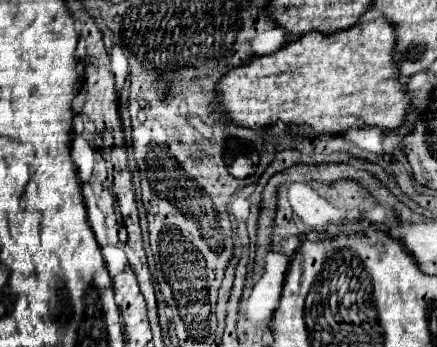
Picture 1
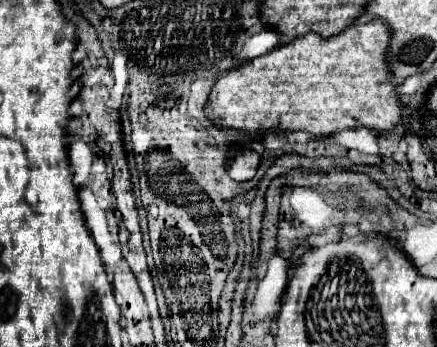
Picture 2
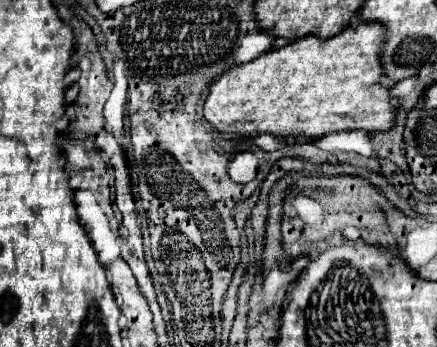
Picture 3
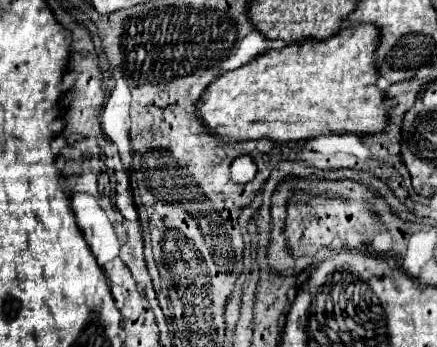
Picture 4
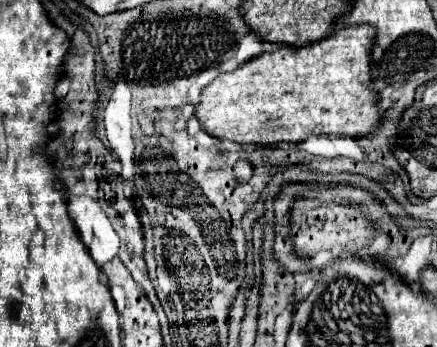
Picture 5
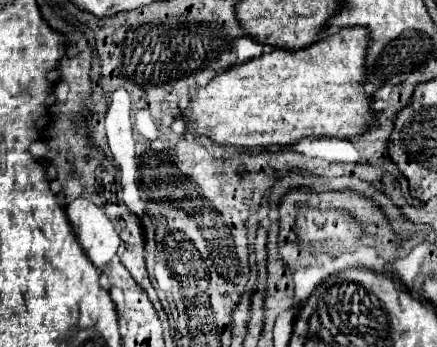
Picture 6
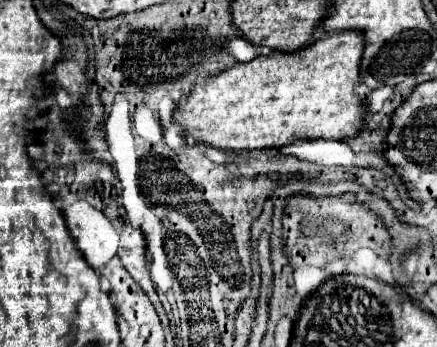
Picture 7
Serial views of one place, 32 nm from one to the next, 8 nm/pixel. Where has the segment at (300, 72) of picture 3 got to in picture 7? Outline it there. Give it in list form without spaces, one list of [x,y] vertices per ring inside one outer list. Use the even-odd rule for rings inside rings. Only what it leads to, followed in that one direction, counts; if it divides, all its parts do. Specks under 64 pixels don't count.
[[[356,30],[334,32],[324,36],[298,52],[272,52],[270,56],[256,56],[246,64],[236,64],[230,70],[208,76],[204,84],[196,84],[184,104],[178,104],[172,122],[182,126],[182,138],[194,140],[216,150],[256,150],[280,148],[296,140],[344,140],[356,136],[362,128],[364,106],[356,96],[354,86],[360,84],[360,58],[364,50],[364,36]]]

